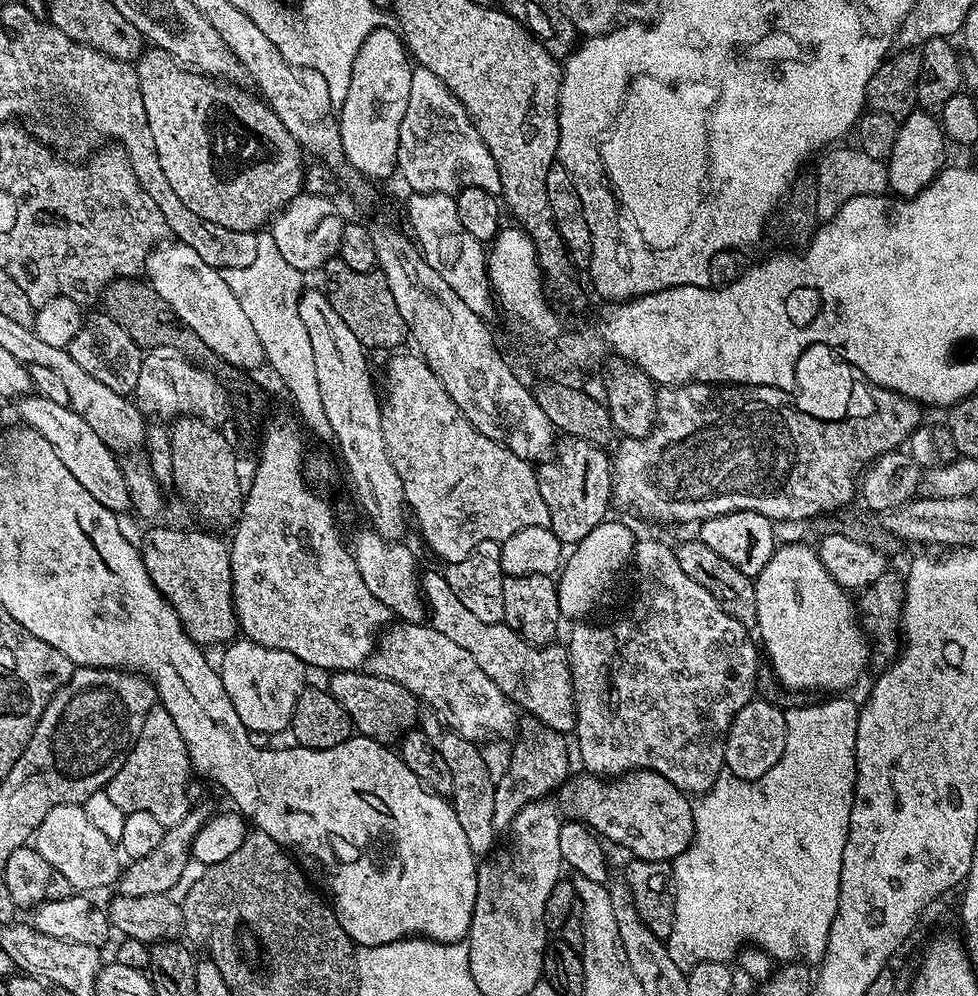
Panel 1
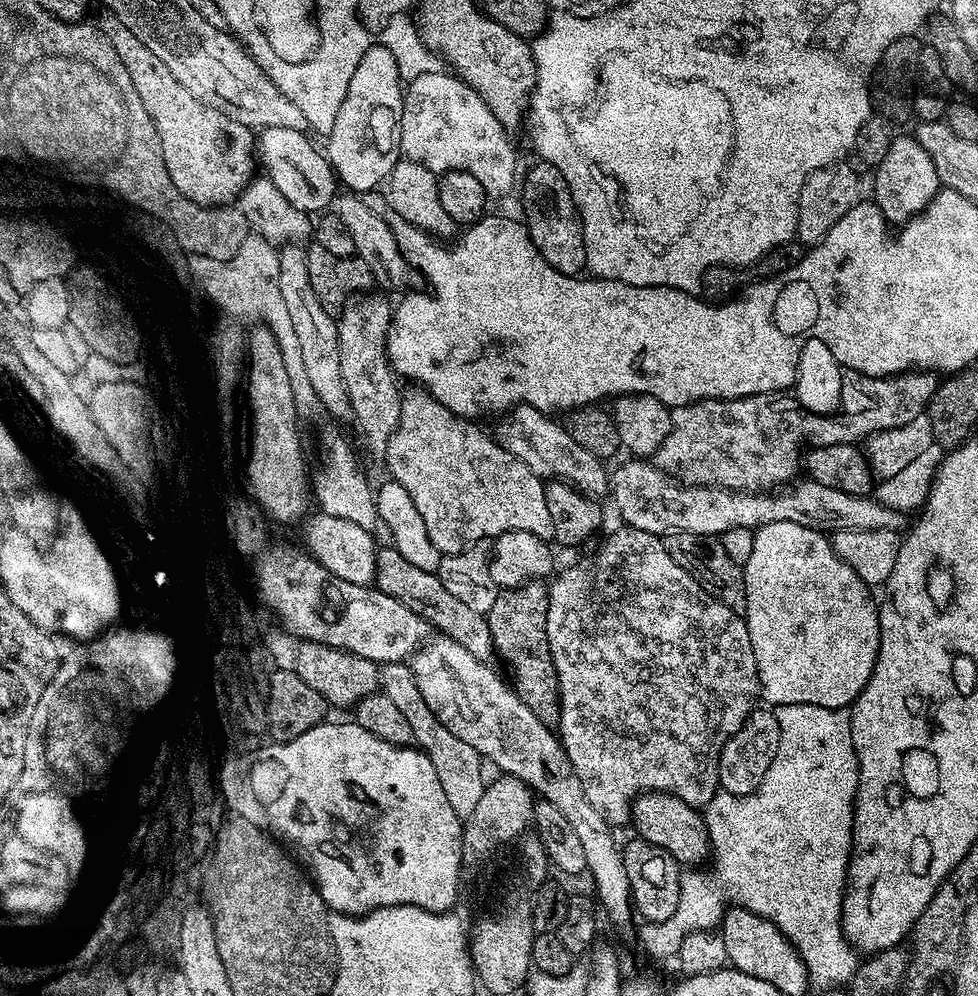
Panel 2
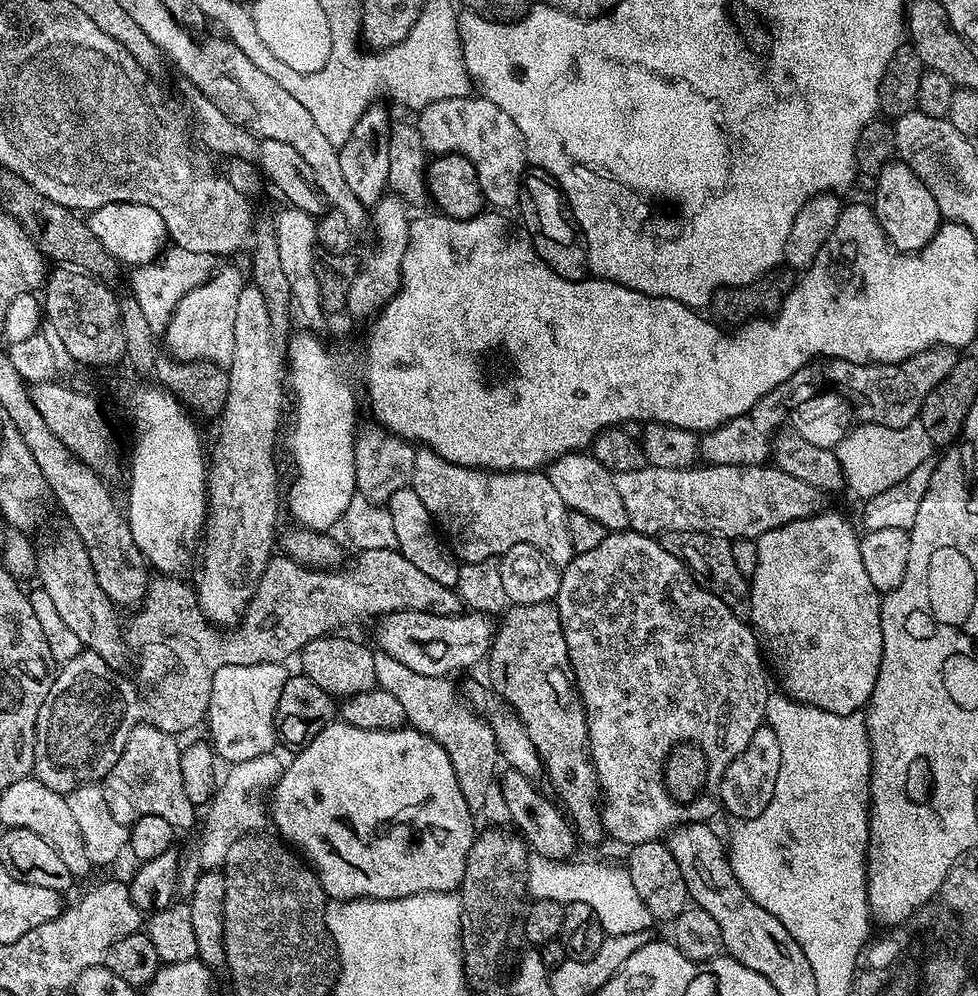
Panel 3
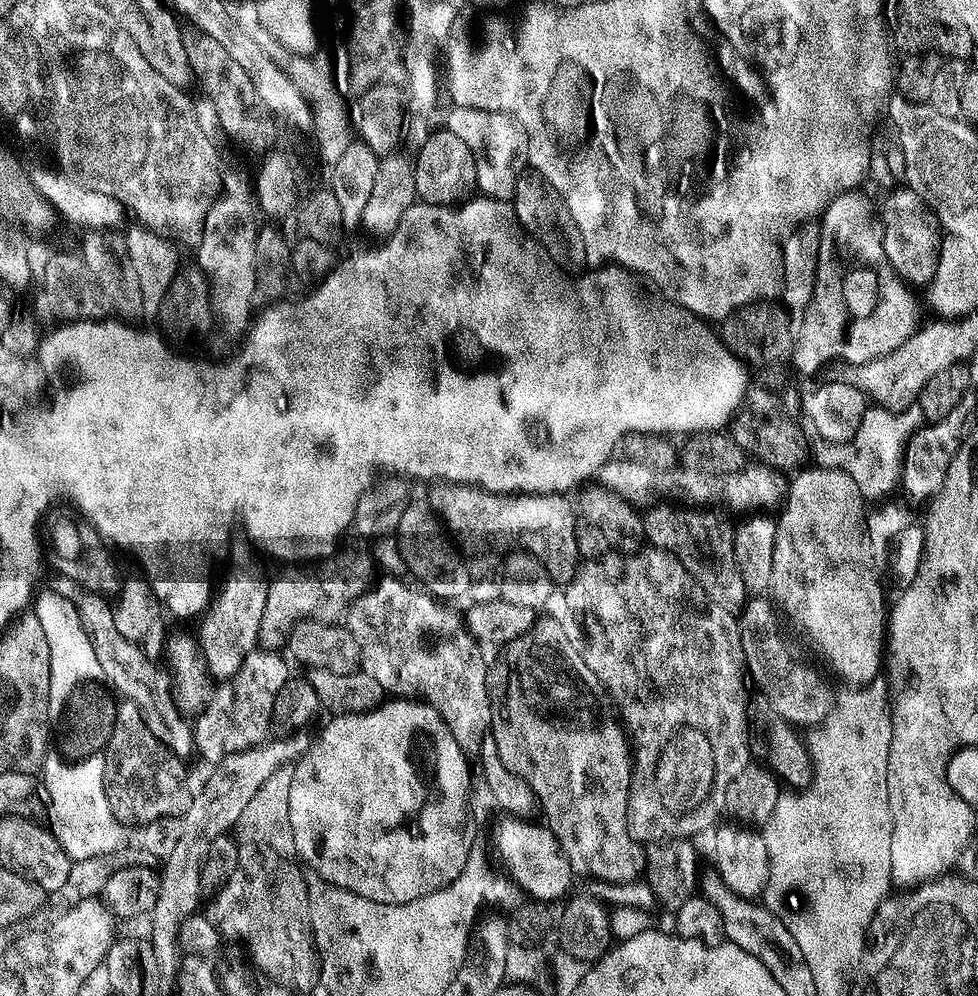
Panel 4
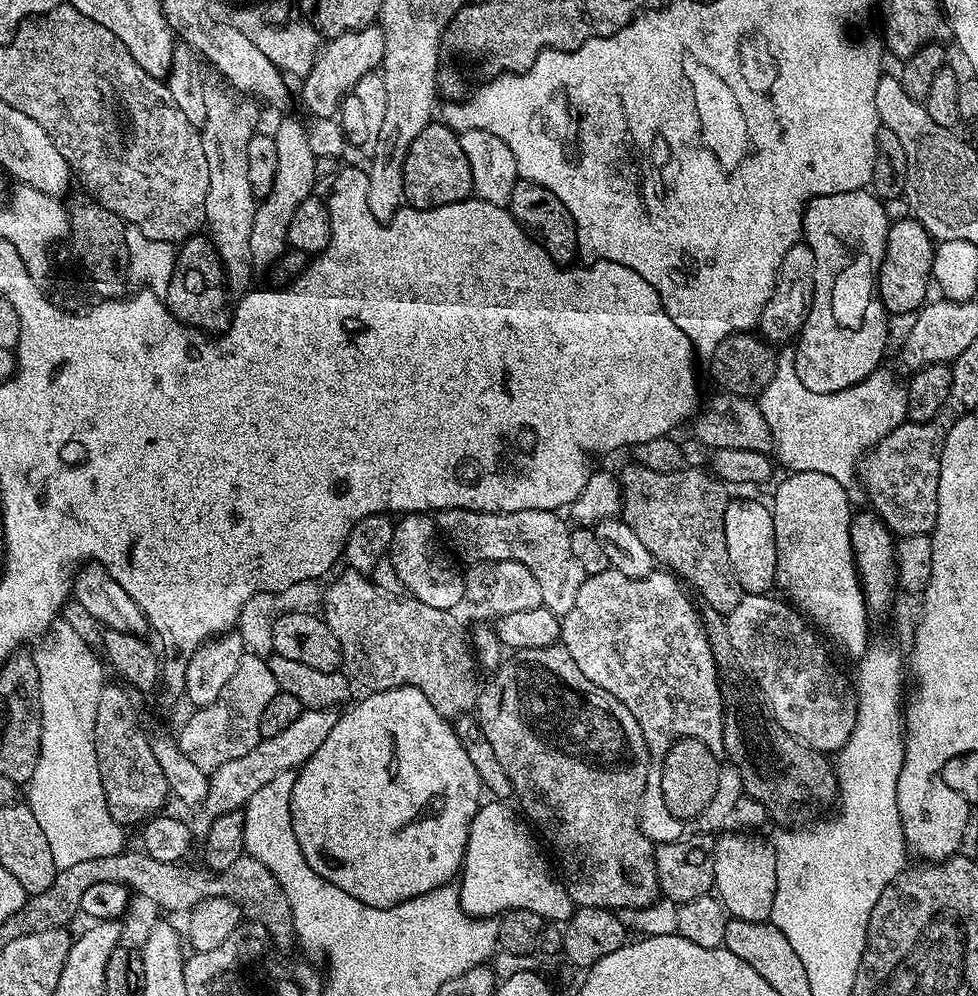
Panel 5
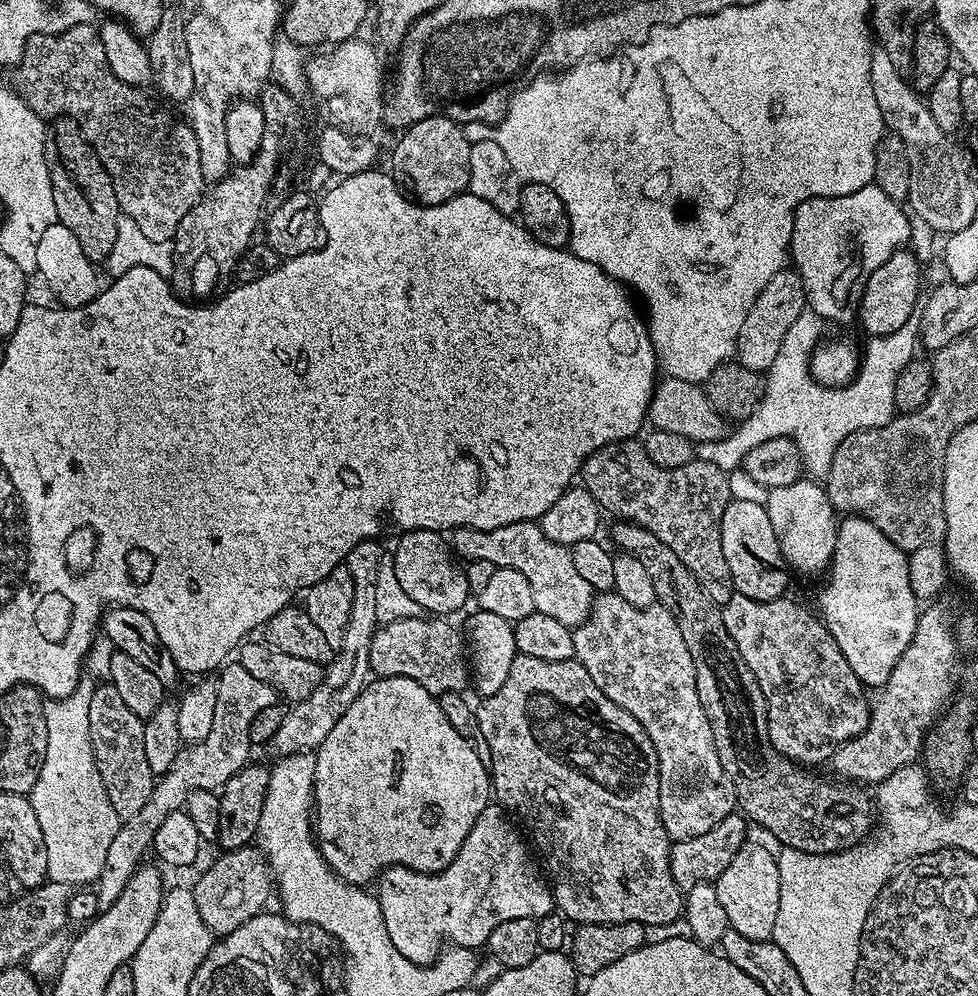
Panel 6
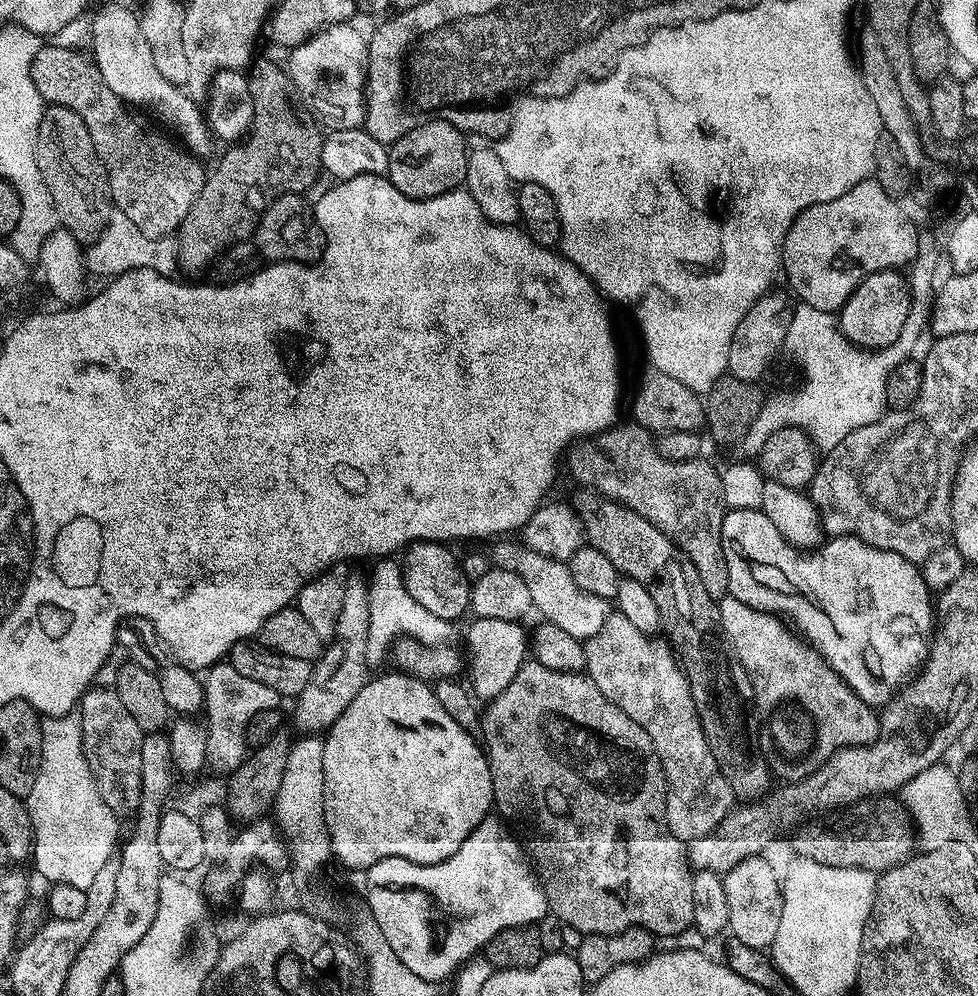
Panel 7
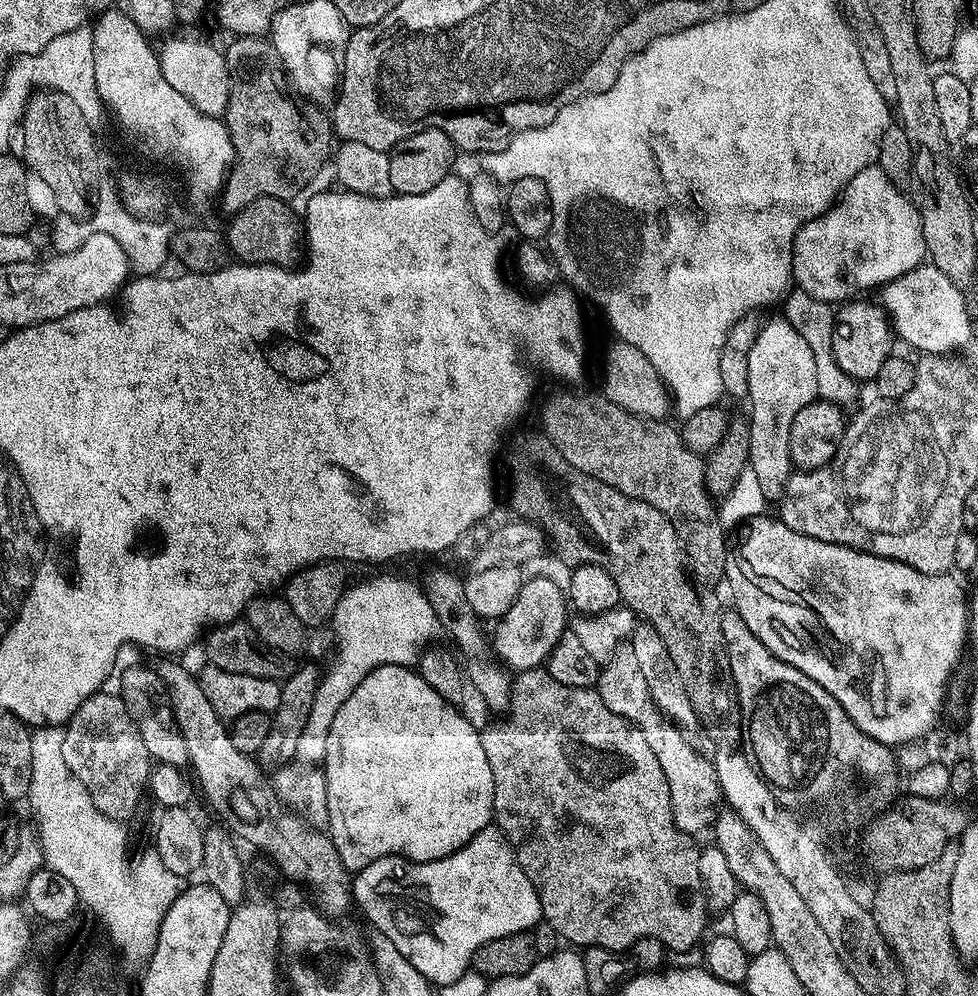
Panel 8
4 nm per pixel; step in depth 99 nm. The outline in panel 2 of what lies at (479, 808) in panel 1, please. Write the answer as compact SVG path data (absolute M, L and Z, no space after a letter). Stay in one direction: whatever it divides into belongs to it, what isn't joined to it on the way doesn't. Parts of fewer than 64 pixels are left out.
M403 664L379 665L380 681L386 689L386 695L406 714L406 722L410 722L415 743L428 753L434 762L436 773L446 790L446 798L450 798L450 806L454 806L454 814L462 818L472 817L478 810L479 803L486 787L485 778L482 776L482 757L474 746L462 742L451 730L436 717L436 711L424 700L424 694L417 684L417 679L412 674L411 667Z

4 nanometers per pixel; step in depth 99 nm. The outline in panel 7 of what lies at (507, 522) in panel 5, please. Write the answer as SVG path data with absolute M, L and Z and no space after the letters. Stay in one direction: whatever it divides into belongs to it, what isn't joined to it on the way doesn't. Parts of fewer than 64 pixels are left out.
M502 545L496 560L494 556L495 567L516 572L518 578L526 582L526 587L530 590L533 609L537 613L540 611L547 623L559 626L561 630L566 630L566 634L582 642L587 642L592 636L596 636L602 630L608 616L613 615L613 605L607 600L578 590L578 586L574 586L574 578L570 578L567 563L538 555L523 546L517 548L516 552L514 545Z

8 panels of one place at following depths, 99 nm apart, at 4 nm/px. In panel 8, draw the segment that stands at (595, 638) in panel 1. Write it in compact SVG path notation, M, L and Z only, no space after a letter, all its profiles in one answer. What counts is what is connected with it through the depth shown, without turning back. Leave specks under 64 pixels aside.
M630 650L618 653L612 665L601 671L598 691L602 702L606 702L614 714L631 720L642 730L646 742L650 742L650 750L654 750L654 758L658 758L658 766L662 766L662 774L666 774L670 786L670 806L678 830L697 834L703 828L711 829L722 804L713 761L696 752L695 746L688 741L691 739L661 712L650 694L650 686L646 686L646 678L642 678L642 670L638 670L638 658L634 658Z

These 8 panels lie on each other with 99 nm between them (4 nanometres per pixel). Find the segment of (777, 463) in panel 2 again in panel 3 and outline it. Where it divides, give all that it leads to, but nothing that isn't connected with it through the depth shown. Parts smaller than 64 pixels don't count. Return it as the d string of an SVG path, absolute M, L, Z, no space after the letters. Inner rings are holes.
M937 346L922 350L918 354L914 354L909 360L900 360L894 364L860 364L850 362L849 359L842 359L840 357L833 357L825 364L827 364L826 374L833 385L836 385L840 380L876 380L878 386L882 384L884 390L878 390L878 392L884 392L882 396L892 396L892 402L898 402L898 410L892 408L892 418L890 418L888 414L884 414L884 416L886 416L886 418L884 418L884 424L887 424L890 428L901 429L902 426L909 425L910 422L919 417L922 402L926 400L926 396L930 394L931 390L934 390L935 386L944 381L946 377L952 373L957 359L957 349ZM808 364L799 368L786 382L780 383L774 390L770 390L770 394L762 397L746 414L720 424L711 432L703 433L700 436L700 456L710 464L764 464L771 457L773 439L776 433L781 431L783 425L780 423L783 420L785 423L789 419L795 405L802 403L815 393L814 372L811 368L812 366Z

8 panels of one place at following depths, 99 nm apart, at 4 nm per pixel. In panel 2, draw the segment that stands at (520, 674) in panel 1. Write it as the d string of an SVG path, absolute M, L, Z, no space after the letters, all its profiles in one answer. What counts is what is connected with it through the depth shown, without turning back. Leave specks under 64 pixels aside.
M394 546L387 547L379 551L376 559L378 584L382 591L410 606L410 610L414 610L414 614L418 614L433 629L438 628L443 637L458 642L458 646L466 646L466 650L470 650L474 658L491 661L494 643L485 613L470 610L470 606L463 604L459 598L454 598L454 594L446 590L437 573L422 570L419 566L414 566L414 562L406 562L406 558L402 558L402 554Z

